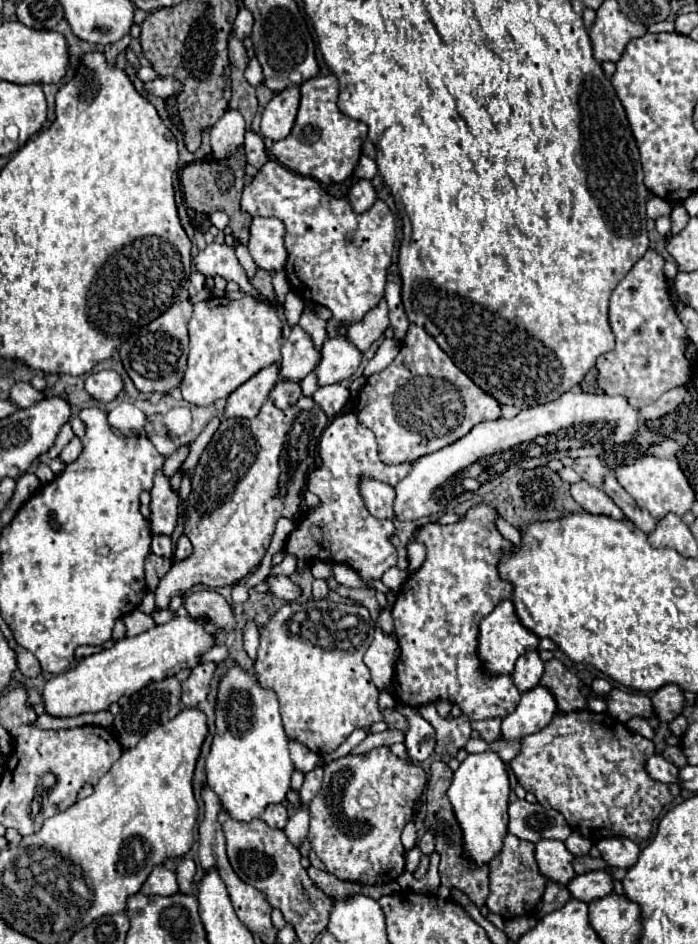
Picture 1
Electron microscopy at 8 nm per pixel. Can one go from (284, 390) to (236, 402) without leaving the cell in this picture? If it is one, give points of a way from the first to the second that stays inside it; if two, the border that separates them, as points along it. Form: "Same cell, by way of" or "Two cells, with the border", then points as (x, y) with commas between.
Two cells, with the border (268, 400), (271, 389), (273, 389), (275, 383), (277, 383), (277, 381), (280, 380)

